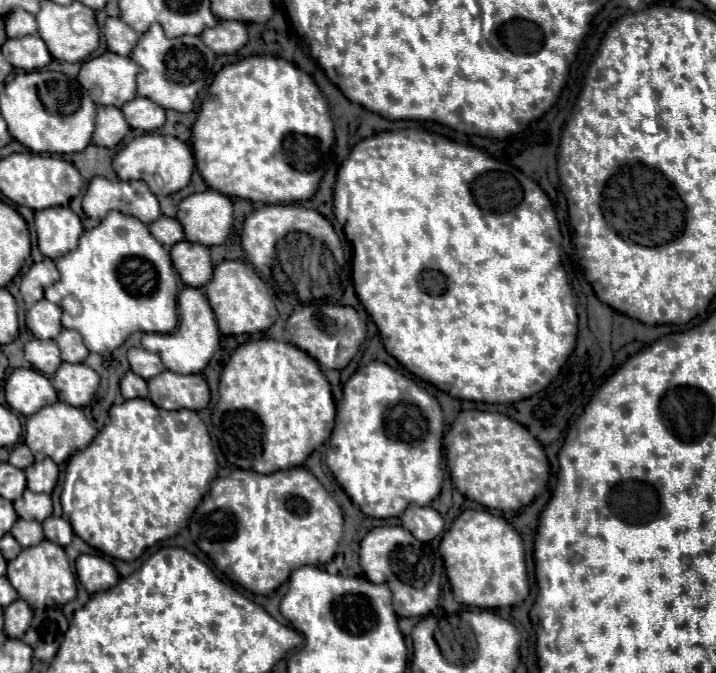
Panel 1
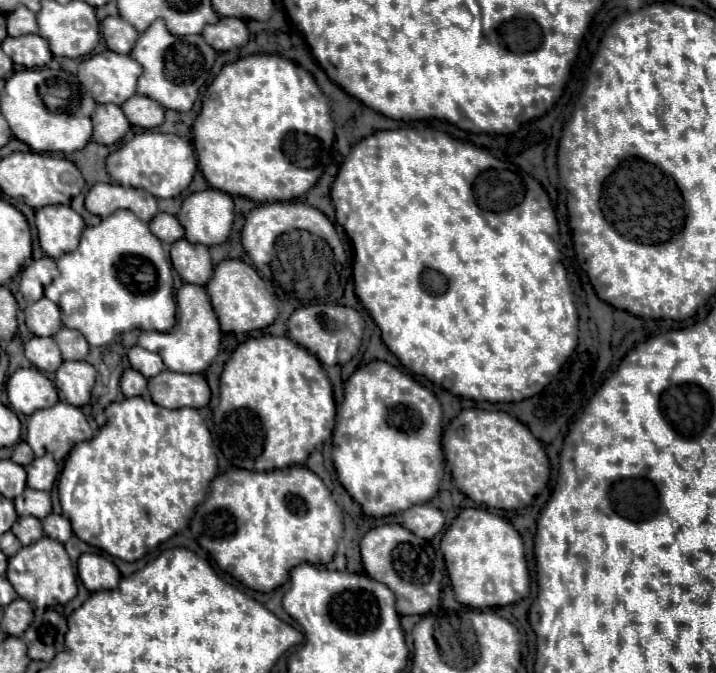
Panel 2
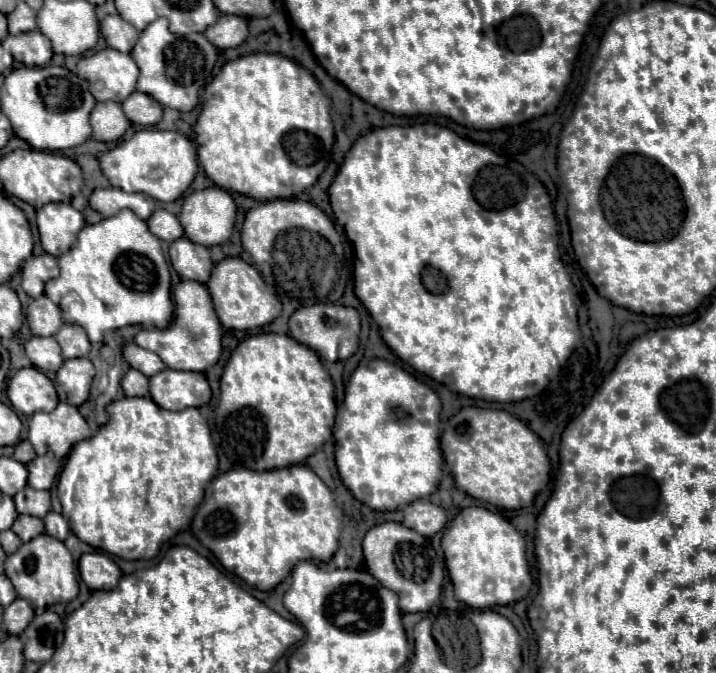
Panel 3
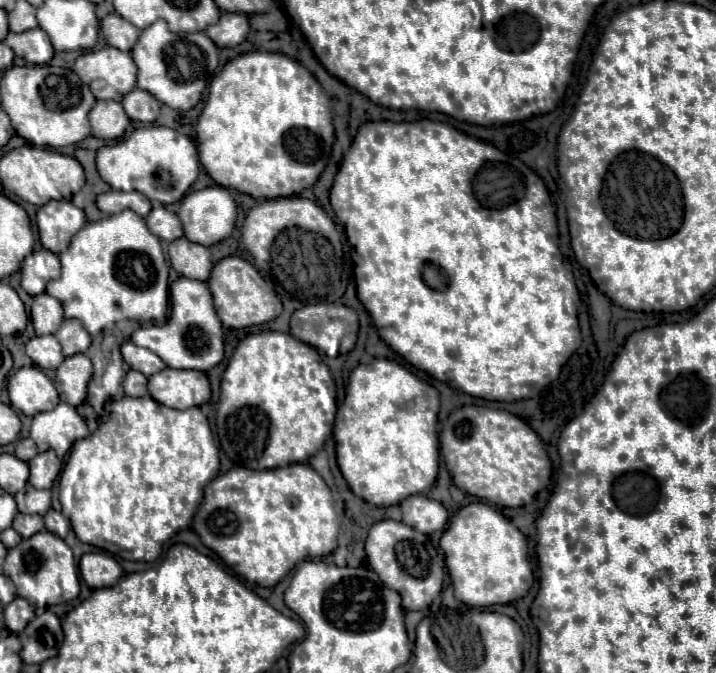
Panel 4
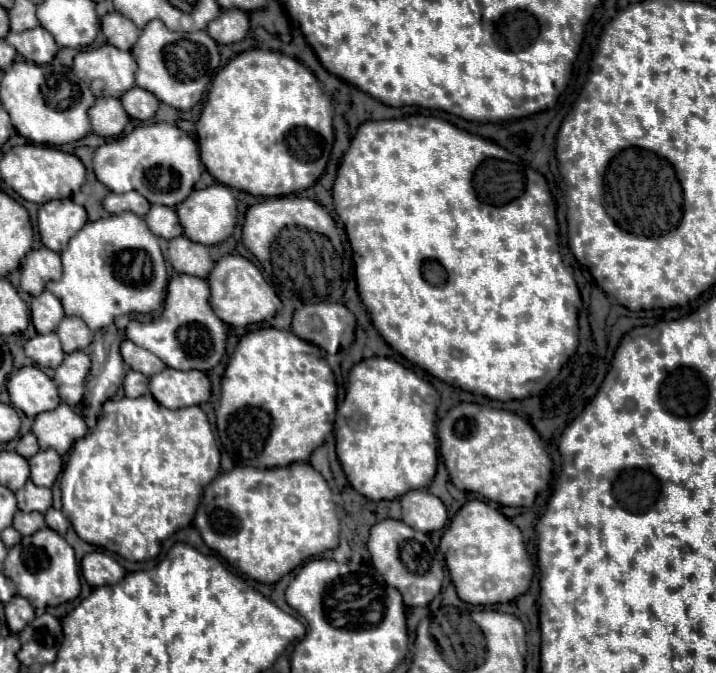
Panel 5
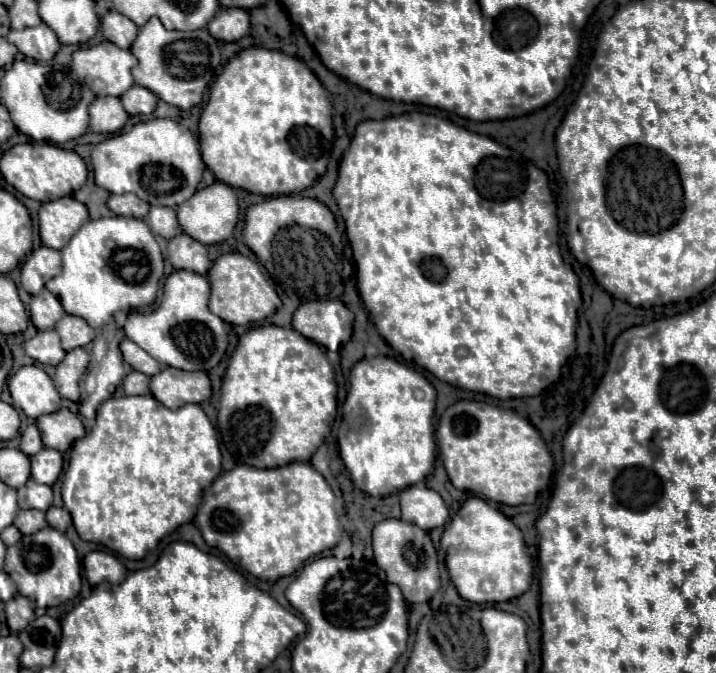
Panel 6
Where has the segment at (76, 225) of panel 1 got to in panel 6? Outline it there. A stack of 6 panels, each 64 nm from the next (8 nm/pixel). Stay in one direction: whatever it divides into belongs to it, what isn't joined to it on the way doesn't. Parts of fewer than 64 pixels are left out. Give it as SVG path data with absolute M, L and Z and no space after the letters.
M66 196L60 200L44 202L38 212L42 244L54 250L62 250L66 242L88 220L88 210L82 202Z

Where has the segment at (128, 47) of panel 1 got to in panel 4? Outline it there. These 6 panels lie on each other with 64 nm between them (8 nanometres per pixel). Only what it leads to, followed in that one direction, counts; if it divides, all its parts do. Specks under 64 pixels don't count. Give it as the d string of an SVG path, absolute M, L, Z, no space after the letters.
M108 14L106 18L102 18L102 34L106 42L122 52L130 52L134 48L138 40L138 32L140 30L134 24L130 24L118 14Z

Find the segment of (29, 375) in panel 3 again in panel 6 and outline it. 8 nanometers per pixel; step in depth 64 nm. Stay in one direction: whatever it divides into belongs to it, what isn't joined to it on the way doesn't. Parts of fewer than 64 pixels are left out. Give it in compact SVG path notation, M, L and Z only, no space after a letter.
M22 366L8 378L8 390L14 408L24 410L28 418L36 418L62 408L62 398L56 392L52 378L40 366Z

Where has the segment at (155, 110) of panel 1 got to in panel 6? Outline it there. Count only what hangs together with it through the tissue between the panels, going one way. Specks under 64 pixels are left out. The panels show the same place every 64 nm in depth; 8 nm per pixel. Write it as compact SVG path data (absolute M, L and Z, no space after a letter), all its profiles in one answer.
M132 86L128 92L124 92L120 96L122 104L124 104L124 110L132 116L150 116L158 104L158 98L148 90L148 88L142 88L142 86Z

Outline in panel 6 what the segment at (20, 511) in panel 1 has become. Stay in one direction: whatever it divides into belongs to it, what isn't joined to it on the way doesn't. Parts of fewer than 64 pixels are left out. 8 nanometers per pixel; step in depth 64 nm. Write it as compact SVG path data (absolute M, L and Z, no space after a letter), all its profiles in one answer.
M32 478L17 490L18 505L22 509L36 509L46 512L52 506L52 488L36 484Z

